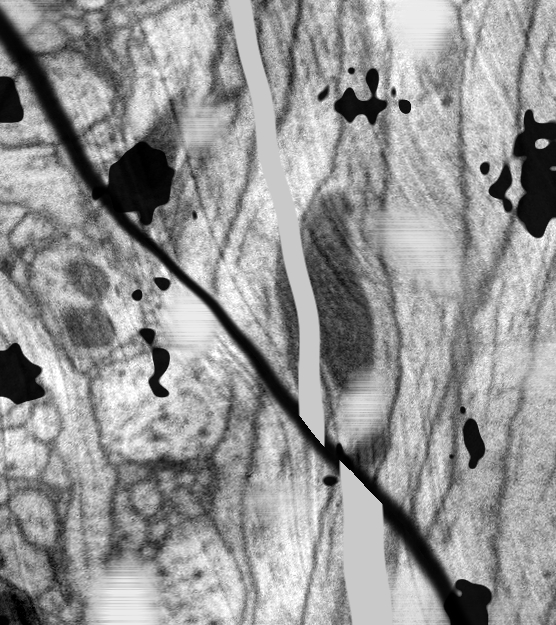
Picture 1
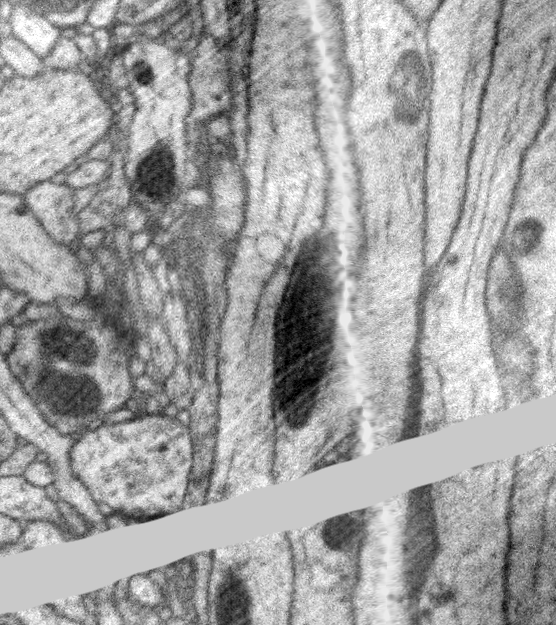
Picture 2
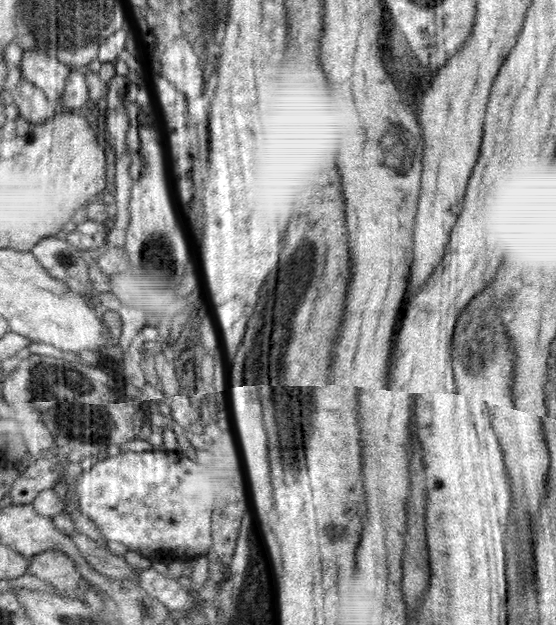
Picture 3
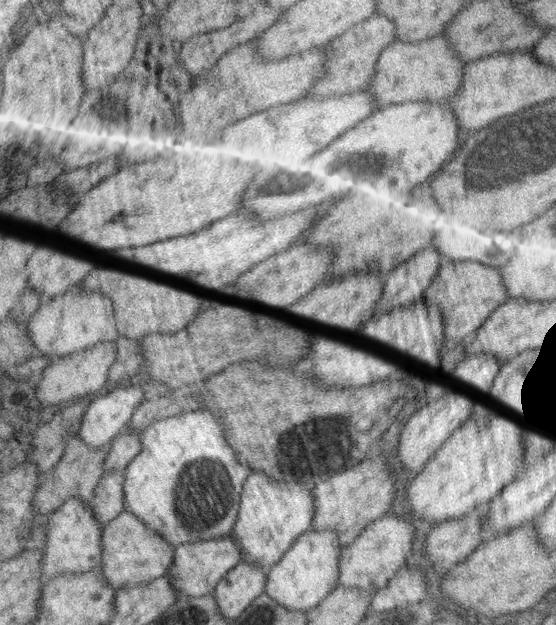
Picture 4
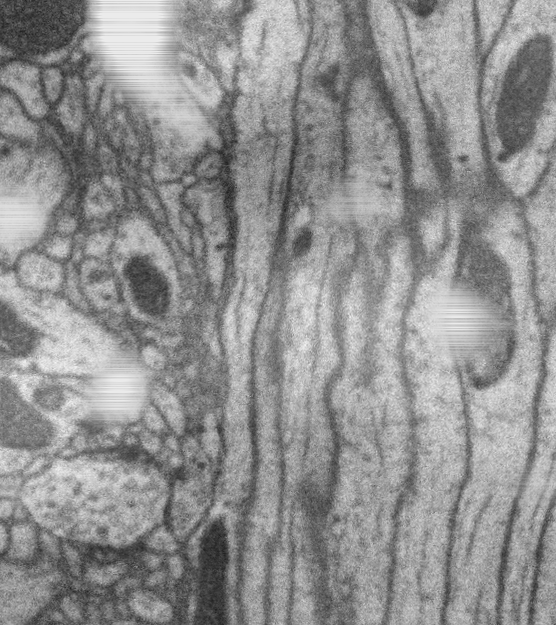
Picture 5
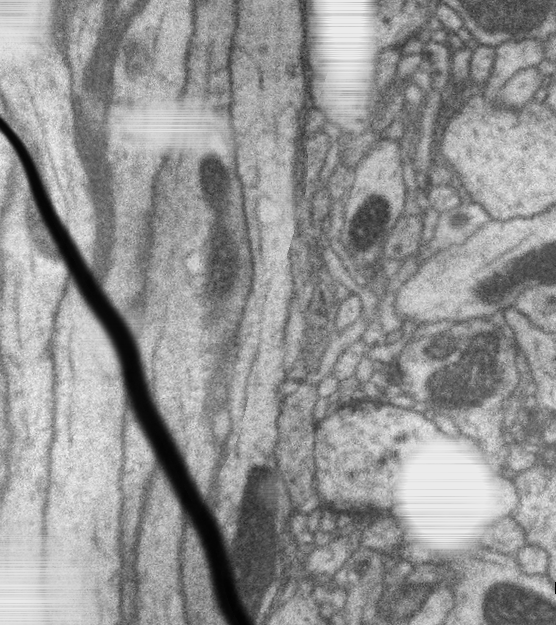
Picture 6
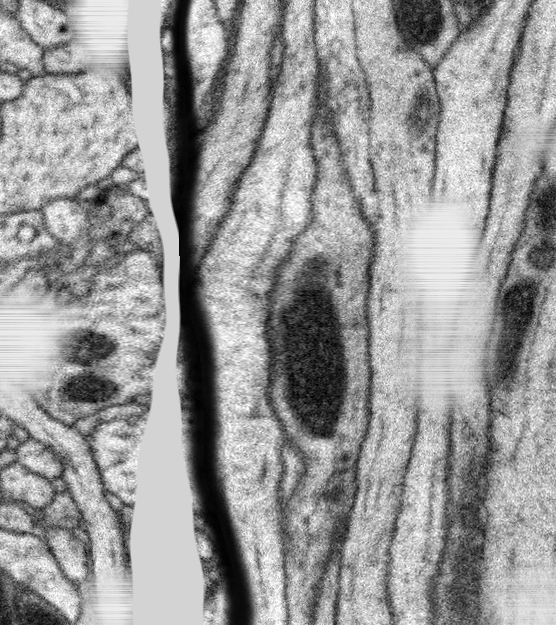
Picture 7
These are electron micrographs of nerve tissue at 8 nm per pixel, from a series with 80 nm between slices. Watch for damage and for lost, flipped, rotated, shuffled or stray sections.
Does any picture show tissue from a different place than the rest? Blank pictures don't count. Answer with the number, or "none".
4

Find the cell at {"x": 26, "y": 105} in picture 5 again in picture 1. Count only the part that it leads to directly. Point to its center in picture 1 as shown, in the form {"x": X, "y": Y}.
{"x": 19, "y": 15}

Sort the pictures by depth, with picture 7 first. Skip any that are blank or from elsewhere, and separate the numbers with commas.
7, 1, 2, 3, 6, 5

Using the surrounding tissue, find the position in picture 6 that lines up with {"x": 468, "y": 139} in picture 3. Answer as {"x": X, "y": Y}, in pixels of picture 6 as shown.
{"x": 69, "y": 22}

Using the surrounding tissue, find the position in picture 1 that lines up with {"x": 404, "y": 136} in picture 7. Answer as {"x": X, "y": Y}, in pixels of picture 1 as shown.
{"x": 426, "y": 87}

